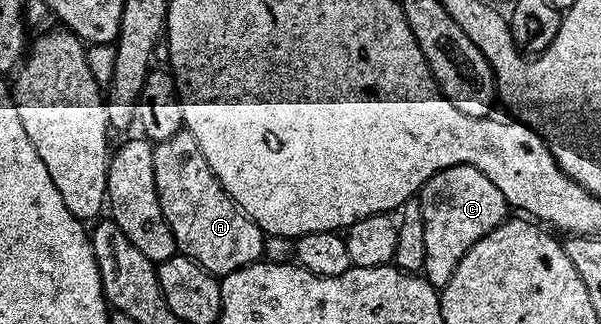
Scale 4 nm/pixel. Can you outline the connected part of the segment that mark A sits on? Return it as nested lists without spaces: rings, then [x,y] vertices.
[[[187,131],[175,133],[166,141],[155,142],[154,183],[158,191],[158,203],[162,207],[162,215],[166,215],[166,223],[176,240],[176,248],[185,257],[201,265],[206,272],[222,278],[227,273],[238,271],[264,257],[265,233],[237,205],[230,195],[220,186],[210,163],[202,155],[202,147],[198,147],[198,139]]]

